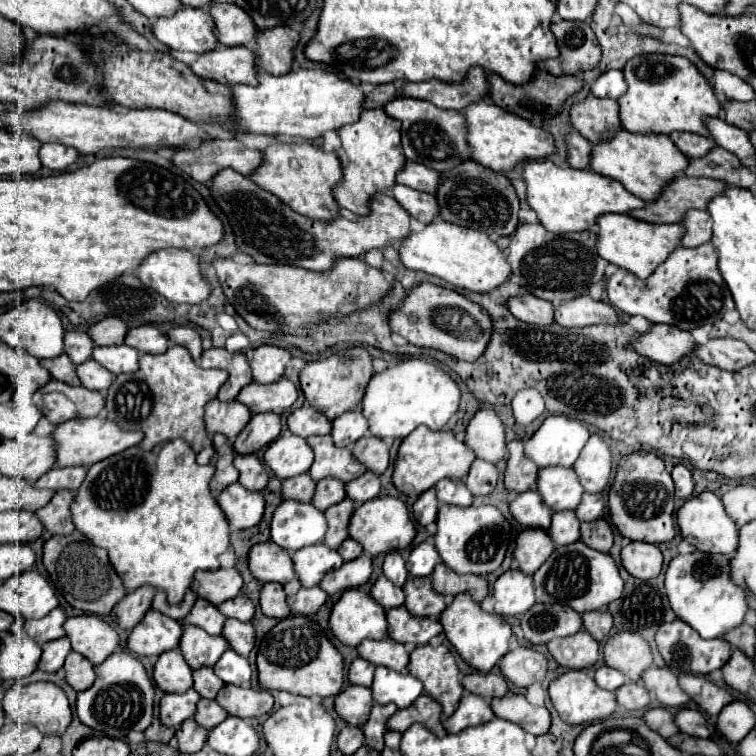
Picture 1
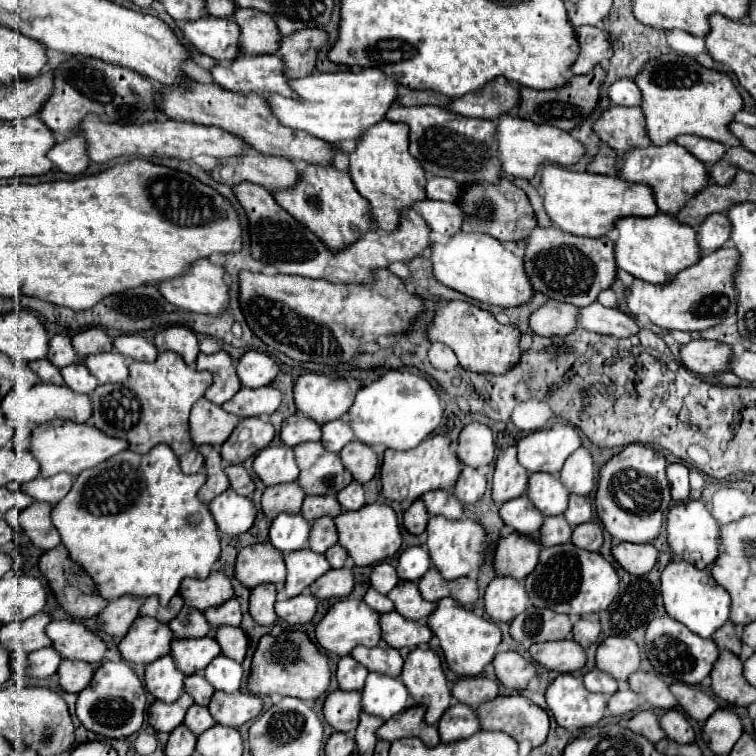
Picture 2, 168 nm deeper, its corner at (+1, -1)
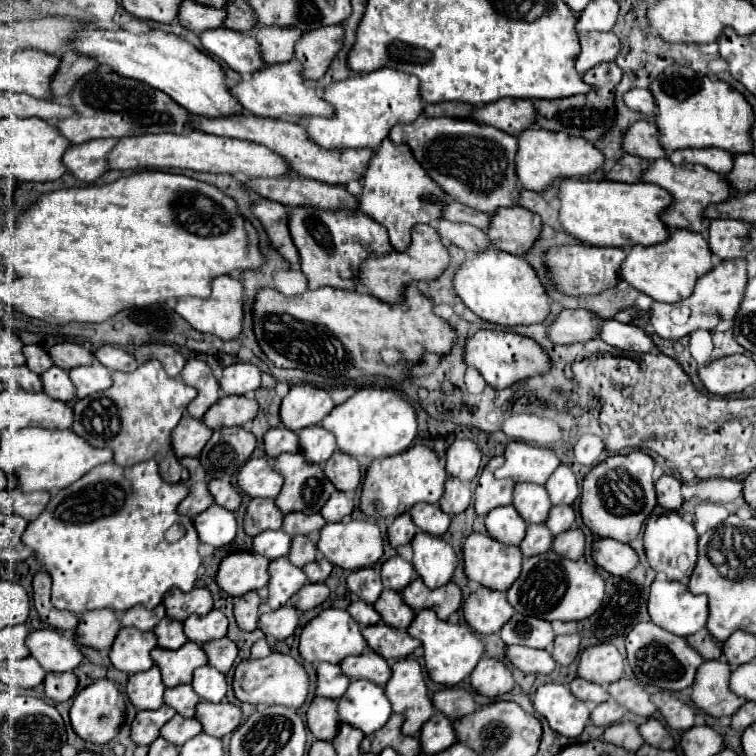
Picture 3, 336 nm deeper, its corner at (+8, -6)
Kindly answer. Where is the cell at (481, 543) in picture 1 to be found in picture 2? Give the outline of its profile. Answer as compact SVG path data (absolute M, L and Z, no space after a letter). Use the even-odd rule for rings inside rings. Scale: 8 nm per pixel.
M442 515L430 517L428 521L428 553L432 563L440 569L444 579L458 579L458 577L474 577L486 561L486 553L490 551L490 539L484 525L472 519L444 519Z

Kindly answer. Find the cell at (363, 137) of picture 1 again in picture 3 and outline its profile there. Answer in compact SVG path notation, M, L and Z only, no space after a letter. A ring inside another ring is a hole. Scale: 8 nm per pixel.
M389 138L377 148L377 154L369 162L369 168L367 168L367 172L365 172L361 182L363 182L363 196L359 200L359 210L365 216L373 218L375 222L379 222L381 226L387 228L389 242L399 252L409 248L409 244L411 244L411 228L415 224L429 224L429 222L441 220L441 212L443 212L443 208L447 204L447 194L441 192L441 186L435 184L435 180L429 178L429 174L421 168L421 164L417 164L413 154L409 152L409 146L405 146L405 144L403 146L395 146L395 144L391 144Z

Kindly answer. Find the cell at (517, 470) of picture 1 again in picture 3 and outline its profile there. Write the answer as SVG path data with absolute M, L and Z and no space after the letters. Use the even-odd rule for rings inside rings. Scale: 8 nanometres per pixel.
M495 456L483 468L475 488L475 512L487 514L497 506L507 506L513 500L513 480L497 480L495 470L505 462L503 456Z

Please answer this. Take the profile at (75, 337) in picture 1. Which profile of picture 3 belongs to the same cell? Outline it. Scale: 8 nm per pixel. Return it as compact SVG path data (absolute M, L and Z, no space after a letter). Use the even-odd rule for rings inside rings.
M25 346L23 350L25 350L25 360L27 360L25 366L27 366L31 372L43 374L47 368L53 366L49 354L47 354L43 348L39 348L39 346Z

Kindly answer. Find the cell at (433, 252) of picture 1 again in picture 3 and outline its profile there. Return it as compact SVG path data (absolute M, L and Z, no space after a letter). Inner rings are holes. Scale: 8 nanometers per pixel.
M497 248L473 254L457 270L453 286L461 296L461 300L465 302L465 306L491 324L529 326L529 324L541 324L549 316L551 300L547 296L547 290L523 256L507 254Z

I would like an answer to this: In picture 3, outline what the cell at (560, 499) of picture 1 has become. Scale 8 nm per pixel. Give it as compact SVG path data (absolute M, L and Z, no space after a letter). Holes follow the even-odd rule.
M515 484L513 508L527 524L539 524L551 510L547 490L539 484Z

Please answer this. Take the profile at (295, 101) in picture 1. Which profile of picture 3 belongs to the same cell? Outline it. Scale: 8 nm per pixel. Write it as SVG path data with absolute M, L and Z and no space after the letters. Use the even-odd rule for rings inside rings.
M379 68L369 74L361 74L355 78L347 78L343 82L333 82L321 94L327 102L335 106L333 118L307 118L307 132L313 142L323 148L377 148L395 124L413 122L423 114L425 102L419 94L419 80L413 74L395 70L395 68Z

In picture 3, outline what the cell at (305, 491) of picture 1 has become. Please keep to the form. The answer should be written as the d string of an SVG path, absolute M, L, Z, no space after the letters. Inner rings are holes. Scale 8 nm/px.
M253 498L247 506L243 518L243 530L247 536L257 536L265 530L279 530L283 524L283 514L273 500Z

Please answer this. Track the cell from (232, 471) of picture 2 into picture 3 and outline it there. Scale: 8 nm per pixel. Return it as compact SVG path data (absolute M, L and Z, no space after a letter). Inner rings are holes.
M211 480L209 494L213 496L215 504L221 504L223 508L229 508L231 512L235 512L241 504L241 494L231 486L229 480Z

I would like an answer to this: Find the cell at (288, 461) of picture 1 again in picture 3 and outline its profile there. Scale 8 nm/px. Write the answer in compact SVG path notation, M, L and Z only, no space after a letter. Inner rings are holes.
M251 458L239 470L237 486L251 498L275 498L281 492L283 478L273 470L269 458Z

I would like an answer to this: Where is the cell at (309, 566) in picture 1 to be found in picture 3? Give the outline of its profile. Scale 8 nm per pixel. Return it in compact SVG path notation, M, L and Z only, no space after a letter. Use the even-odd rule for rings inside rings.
M277 558L271 560L269 564L269 596L267 596L267 604L271 610L281 608L283 604L289 602L289 598L299 592L299 588L303 588L303 584L307 582L307 576L303 574L301 568L293 566L287 558Z

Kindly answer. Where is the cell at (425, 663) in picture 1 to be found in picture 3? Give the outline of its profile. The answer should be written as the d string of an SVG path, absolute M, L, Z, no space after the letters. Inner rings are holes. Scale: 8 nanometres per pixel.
M397 660L393 666L393 676L385 686L385 694L393 704L395 714L403 714L405 722L401 732L407 736L417 736L421 726L431 718L433 704L423 682L421 668L415 660Z

